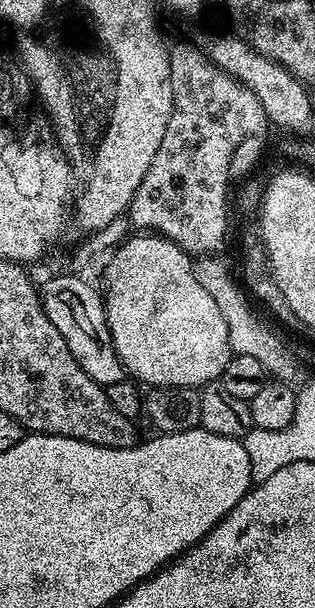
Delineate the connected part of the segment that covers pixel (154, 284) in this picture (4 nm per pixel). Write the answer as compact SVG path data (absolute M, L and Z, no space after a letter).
M155 232L133 233L112 250L102 282L104 286L108 285L108 291L105 289L102 297L114 352L118 352L125 371L137 383L148 388L199 388L208 382L217 381L223 375L226 364L233 356L226 321L213 297L199 284L193 255L187 254L177 242Z

